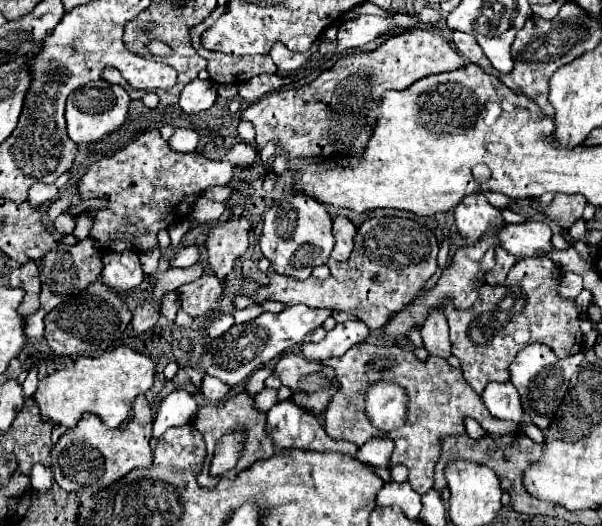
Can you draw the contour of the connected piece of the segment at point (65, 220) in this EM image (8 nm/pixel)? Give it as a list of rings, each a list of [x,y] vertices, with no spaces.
[[[59,215],[59,217],[53,221],[53,229],[55,229],[57,235],[73,233],[73,229],[75,229],[75,217],[71,217],[71,215]]]

